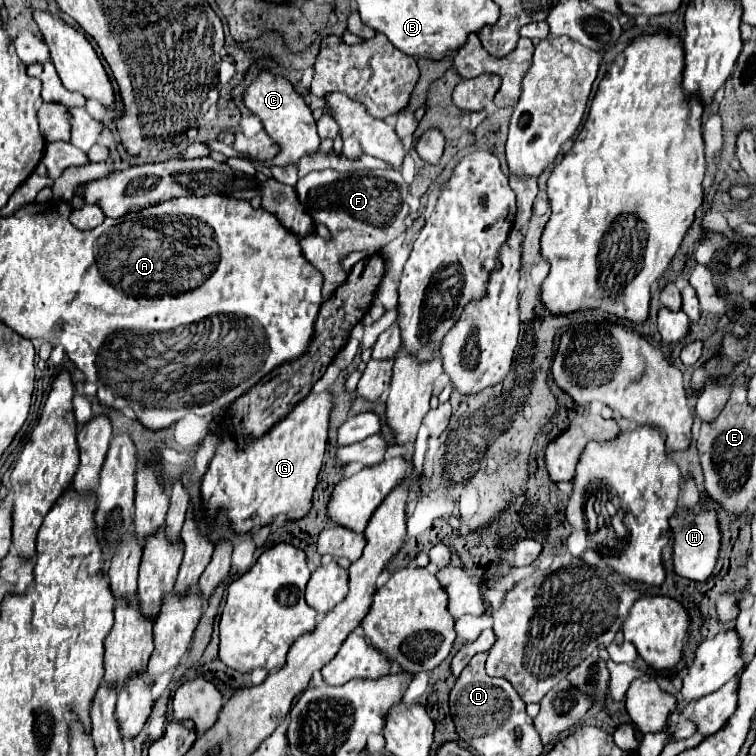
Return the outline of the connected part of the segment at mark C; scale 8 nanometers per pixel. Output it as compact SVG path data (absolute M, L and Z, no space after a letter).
M262 73L244 93L246 107L262 121L264 131L272 137L272 141L280 147L278 155L272 159L274 165L286 167L298 163L302 157L312 155L320 149L320 137L316 133L316 121L312 117L310 107L304 103L304 99L296 93L296 89L282 77L274 77L268 73Z

